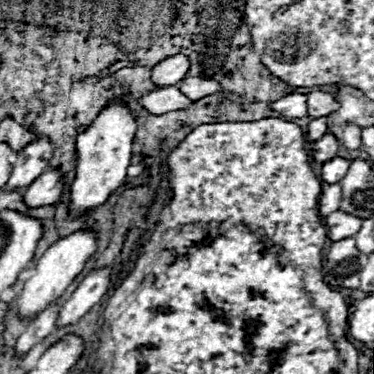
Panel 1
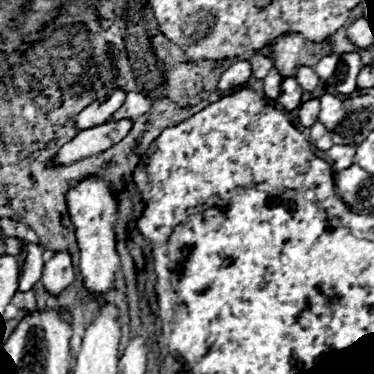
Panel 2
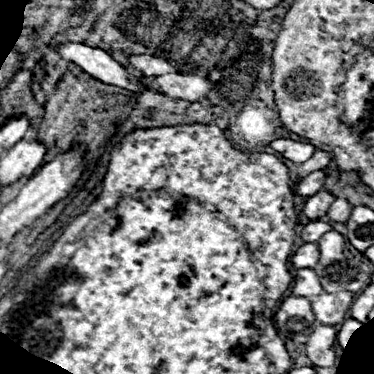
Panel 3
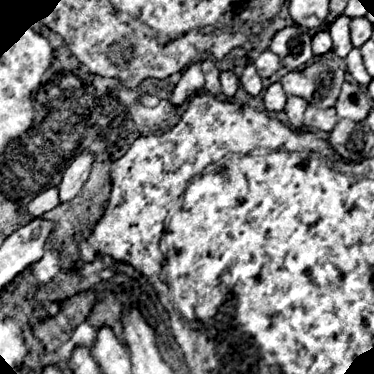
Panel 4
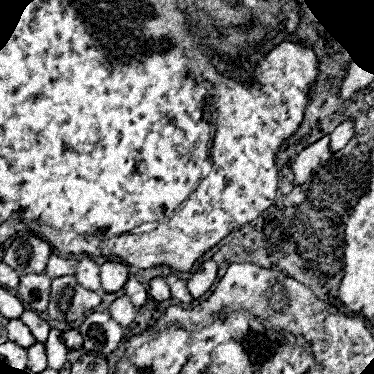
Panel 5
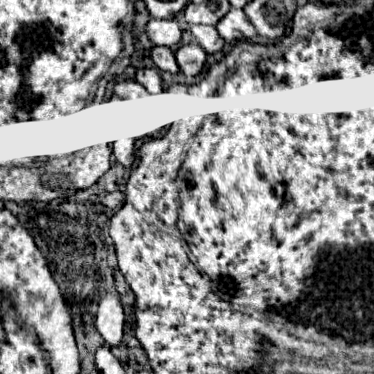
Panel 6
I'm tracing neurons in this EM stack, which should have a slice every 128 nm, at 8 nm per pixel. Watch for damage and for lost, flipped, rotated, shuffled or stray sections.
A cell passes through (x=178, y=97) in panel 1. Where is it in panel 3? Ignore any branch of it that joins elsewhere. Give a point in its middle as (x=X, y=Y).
(x=101, y=67)

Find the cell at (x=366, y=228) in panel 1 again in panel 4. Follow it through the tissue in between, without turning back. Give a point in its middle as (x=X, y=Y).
(x=353, y=103)

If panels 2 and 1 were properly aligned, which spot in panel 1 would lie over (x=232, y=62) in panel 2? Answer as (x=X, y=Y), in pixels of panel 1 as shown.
(x=283, y=96)

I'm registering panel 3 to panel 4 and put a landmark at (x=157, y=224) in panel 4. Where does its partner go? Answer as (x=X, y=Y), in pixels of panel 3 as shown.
(x=141, y=173)

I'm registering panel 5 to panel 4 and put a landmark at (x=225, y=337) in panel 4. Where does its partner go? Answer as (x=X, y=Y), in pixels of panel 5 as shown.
(x=128, y=44)

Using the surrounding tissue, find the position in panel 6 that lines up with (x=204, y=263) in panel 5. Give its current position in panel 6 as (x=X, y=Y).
(x=128, y=153)

